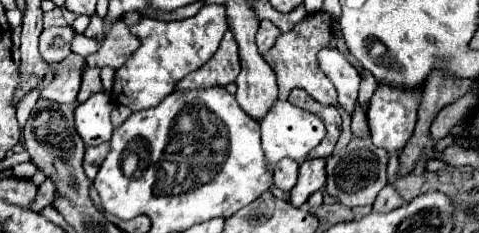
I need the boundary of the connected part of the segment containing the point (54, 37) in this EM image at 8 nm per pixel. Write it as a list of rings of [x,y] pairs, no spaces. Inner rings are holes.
[[[71,25],[65,27],[49,27],[39,37],[39,53],[47,63],[63,61],[71,55],[71,41],[77,31]]]

